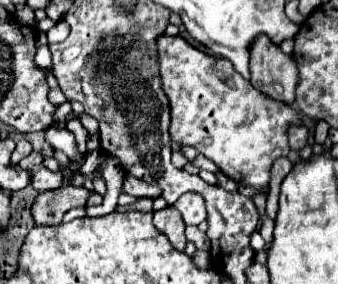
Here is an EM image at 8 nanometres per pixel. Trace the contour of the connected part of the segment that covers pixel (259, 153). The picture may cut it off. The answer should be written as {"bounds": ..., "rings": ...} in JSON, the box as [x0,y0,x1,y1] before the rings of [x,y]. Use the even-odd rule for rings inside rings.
{"bounds":[155,34,301,244],"rings":[[[161,34],[155,40],[155,46],[161,86],[171,106],[171,140],[181,146],[195,146],[197,152],[211,158],[225,176],[237,184],[257,188],[257,194],[251,200],[261,218],[259,234],[269,244],[273,238],[273,220],[265,214],[269,172],[277,158],[287,156],[287,128],[291,124],[301,124],[299,114],[287,104],[283,104],[281,114],[281,102],[255,90],[237,70],[233,70],[231,62],[197,50],[181,36]]]}

